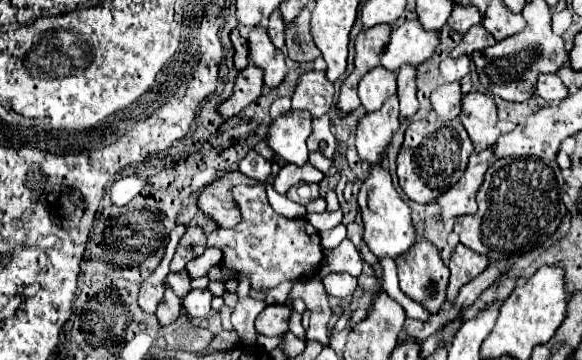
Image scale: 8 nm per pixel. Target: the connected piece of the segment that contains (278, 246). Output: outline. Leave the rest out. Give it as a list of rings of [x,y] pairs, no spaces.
[[[265,184],[235,186],[231,188],[231,196],[241,210],[241,222],[235,228],[213,230],[205,242],[207,248],[215,246],[223,252],[221,264],[229,272],[235,272],[237,278],[249,278],[253,290],[271,290],[285,280],[317,274],[323,252],[319,232],[307,218],[287,218],[277,214],[267,200]]]

